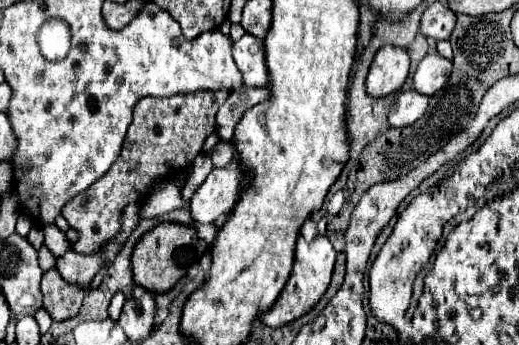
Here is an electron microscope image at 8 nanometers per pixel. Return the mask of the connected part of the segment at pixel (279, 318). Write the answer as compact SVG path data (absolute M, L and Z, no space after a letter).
M318 235L314 237L314 241L304 241L304 237L298 237L296 243L296 259L294 259L294 269L290 273L290 279L286 281L280 297L276 299L276 303L272 305L270 311L266 311L264 315L260 315L262 323L268 323L268 327L282 327L302 315L306 315L326 293L328 285L330 285L330 277L332 277L332 269L334 269L334 261L336 261L336 251L332 247L332 243Z

